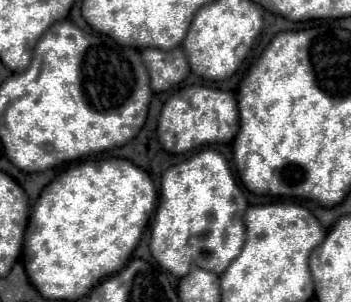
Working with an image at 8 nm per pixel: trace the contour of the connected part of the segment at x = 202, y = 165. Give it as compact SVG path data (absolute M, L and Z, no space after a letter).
M211 148L167 168L161 178L161 202L151 228L151 254L161 268L181 278L193 266L221 274L239 256L245 242L243 214L247 200L227 160Z

